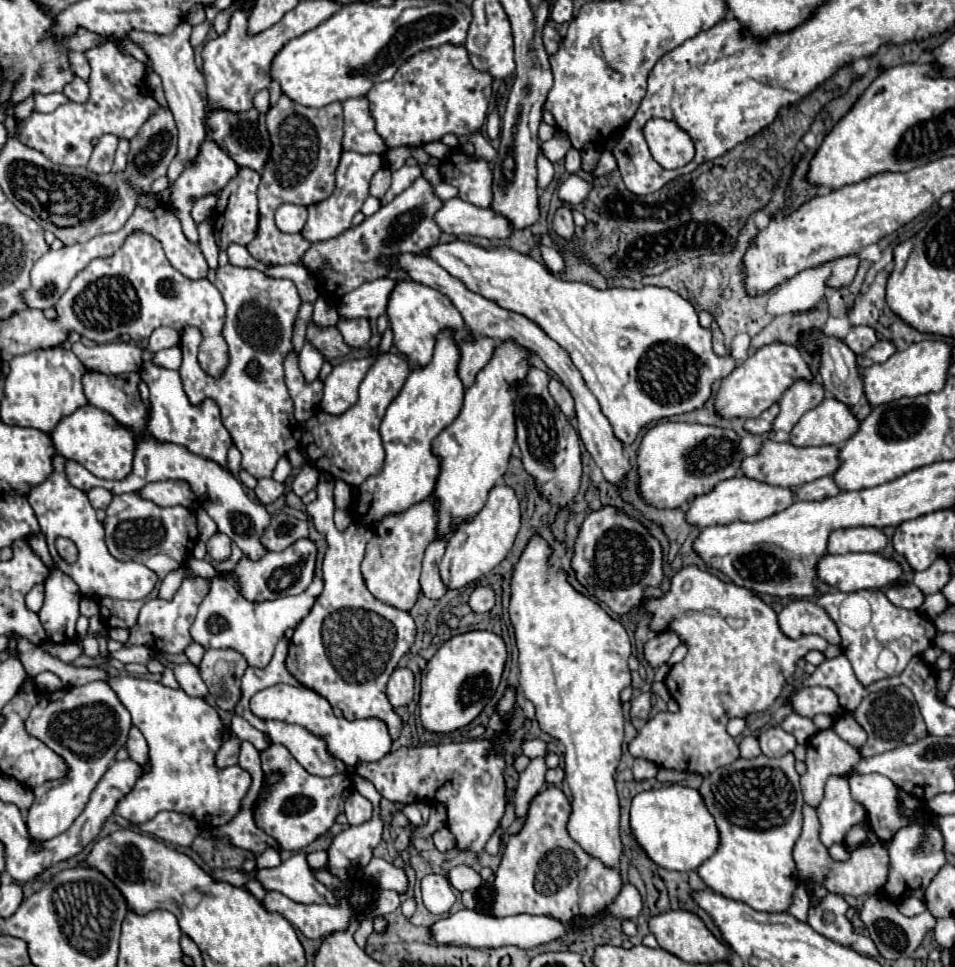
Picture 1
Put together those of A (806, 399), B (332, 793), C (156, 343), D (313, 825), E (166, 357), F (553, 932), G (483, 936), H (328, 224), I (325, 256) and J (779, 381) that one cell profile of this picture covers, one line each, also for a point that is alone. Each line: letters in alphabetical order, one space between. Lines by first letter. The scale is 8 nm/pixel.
A
B D
C
E
F G
H
I
J

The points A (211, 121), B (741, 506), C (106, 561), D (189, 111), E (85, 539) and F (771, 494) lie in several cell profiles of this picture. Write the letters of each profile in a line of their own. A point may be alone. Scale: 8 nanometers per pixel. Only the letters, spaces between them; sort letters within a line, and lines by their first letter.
A
B F
C E
D

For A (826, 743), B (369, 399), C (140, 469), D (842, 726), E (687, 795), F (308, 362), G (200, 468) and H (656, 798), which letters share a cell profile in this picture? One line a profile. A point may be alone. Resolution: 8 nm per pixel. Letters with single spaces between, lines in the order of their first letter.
A
B
C G
D
E H
F

